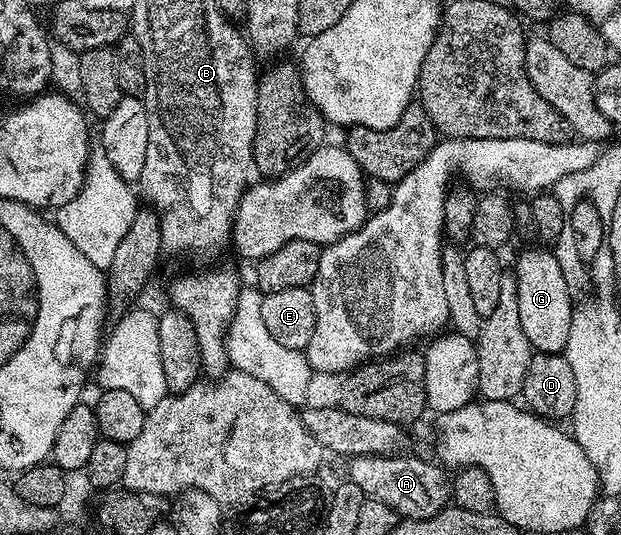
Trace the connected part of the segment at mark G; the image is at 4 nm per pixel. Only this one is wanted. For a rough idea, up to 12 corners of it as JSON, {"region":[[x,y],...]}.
{"region":[[539,247],[517,260],[519,319],[537,352],[564,353],[575,299]]}

